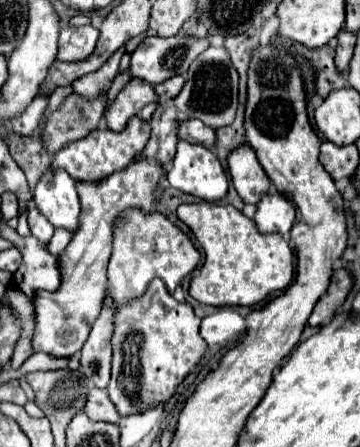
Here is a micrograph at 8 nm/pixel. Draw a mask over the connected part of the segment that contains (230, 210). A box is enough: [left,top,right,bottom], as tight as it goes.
[177,203,293,305]

